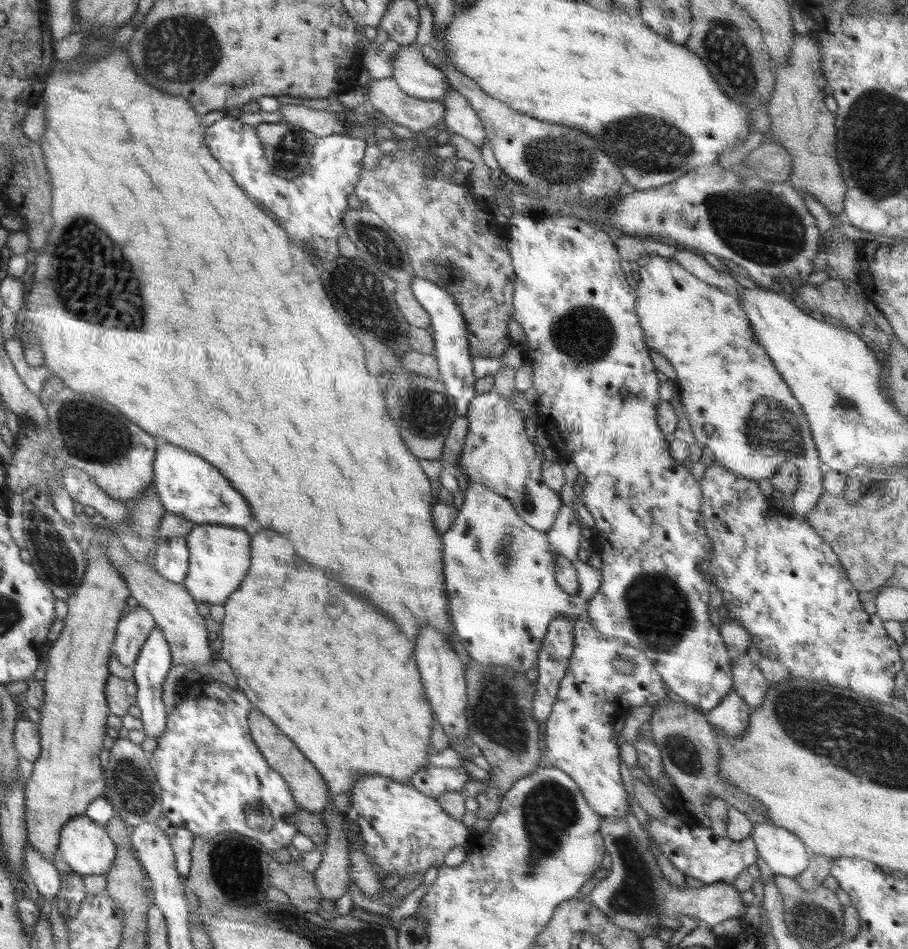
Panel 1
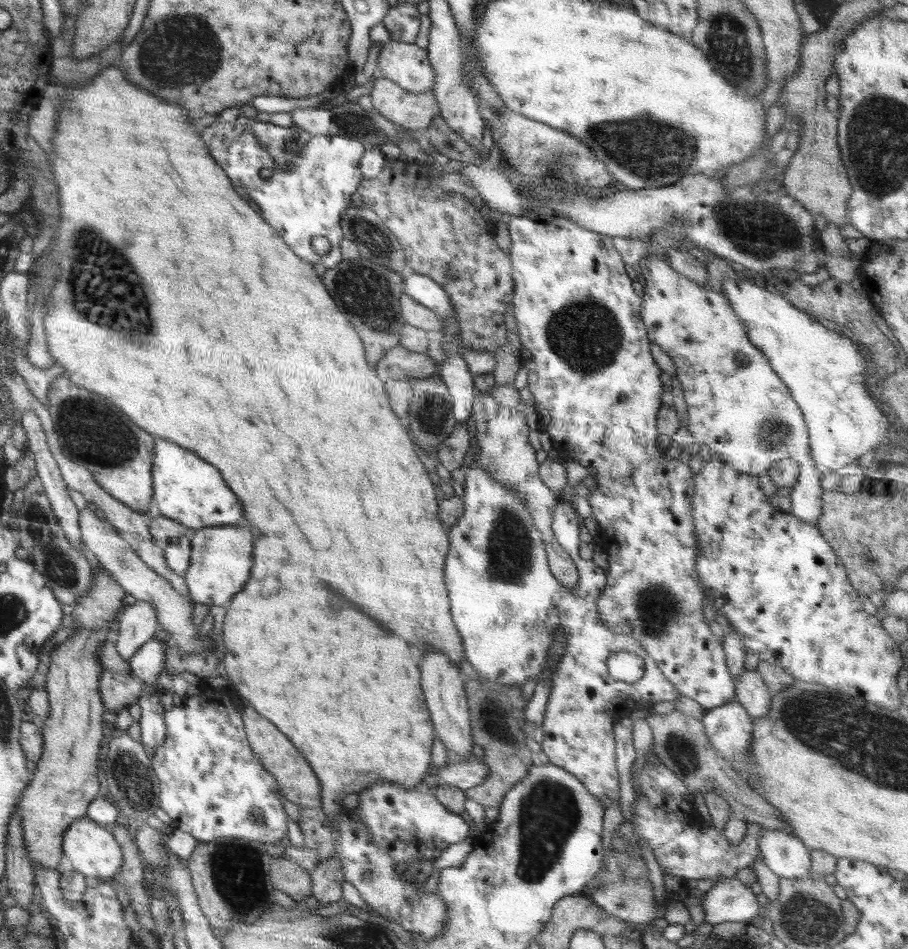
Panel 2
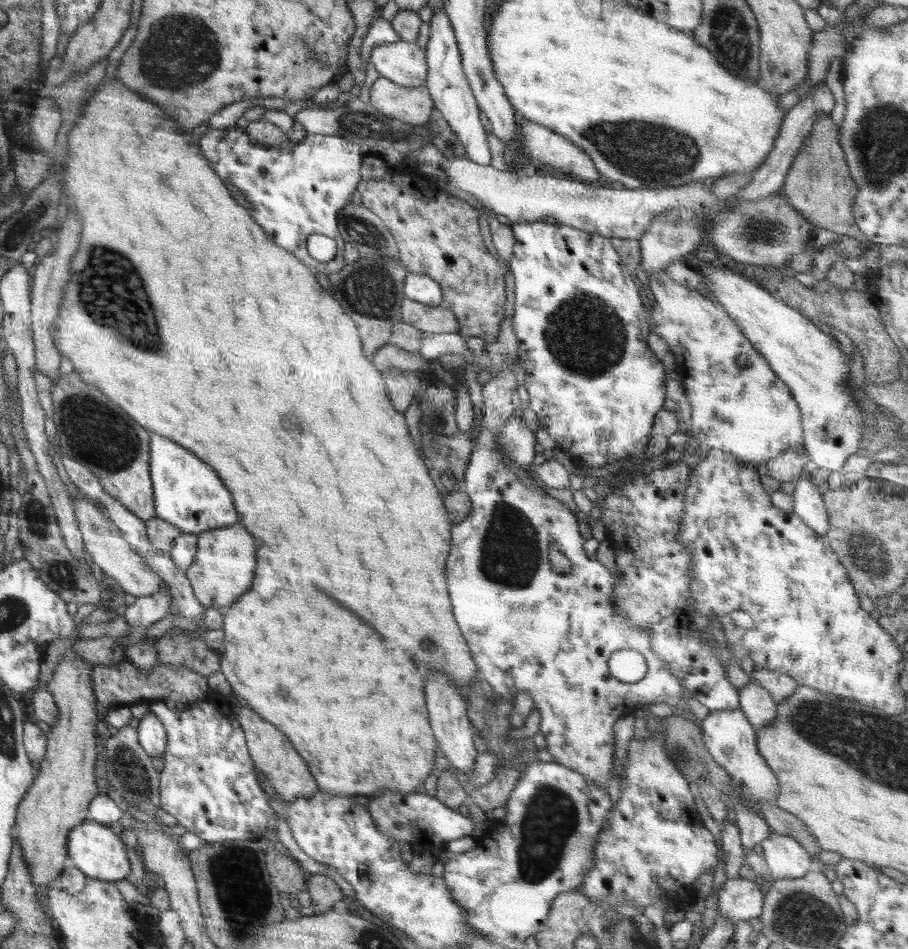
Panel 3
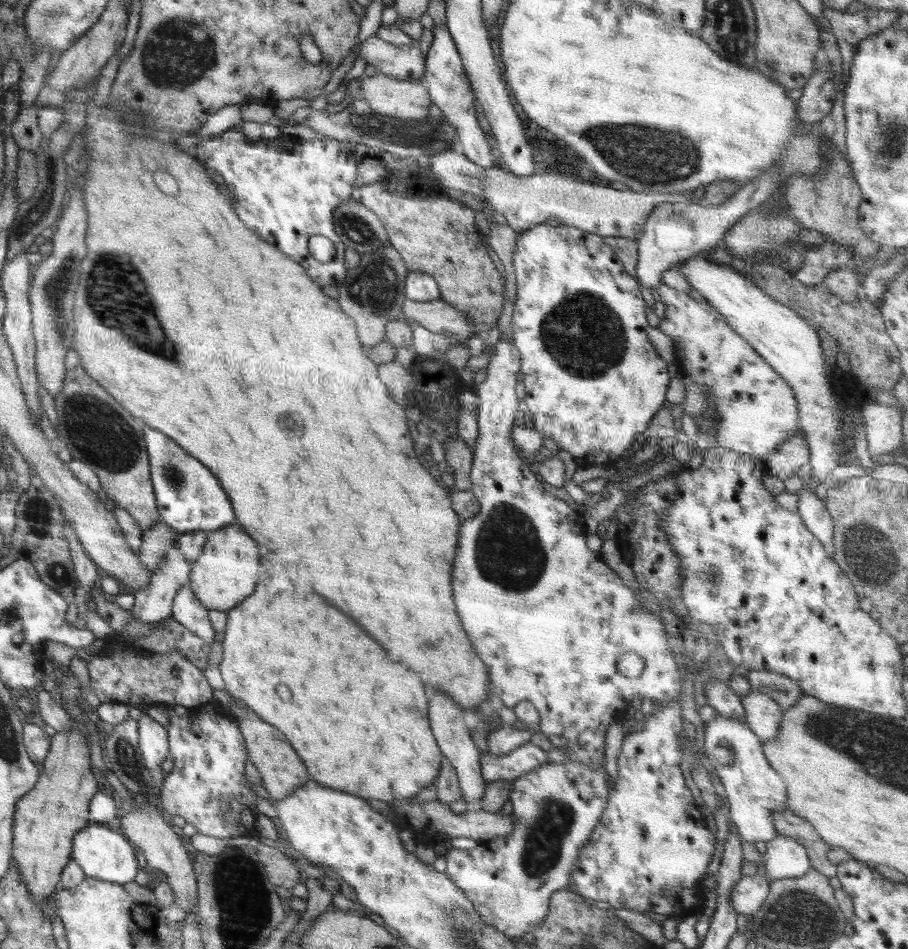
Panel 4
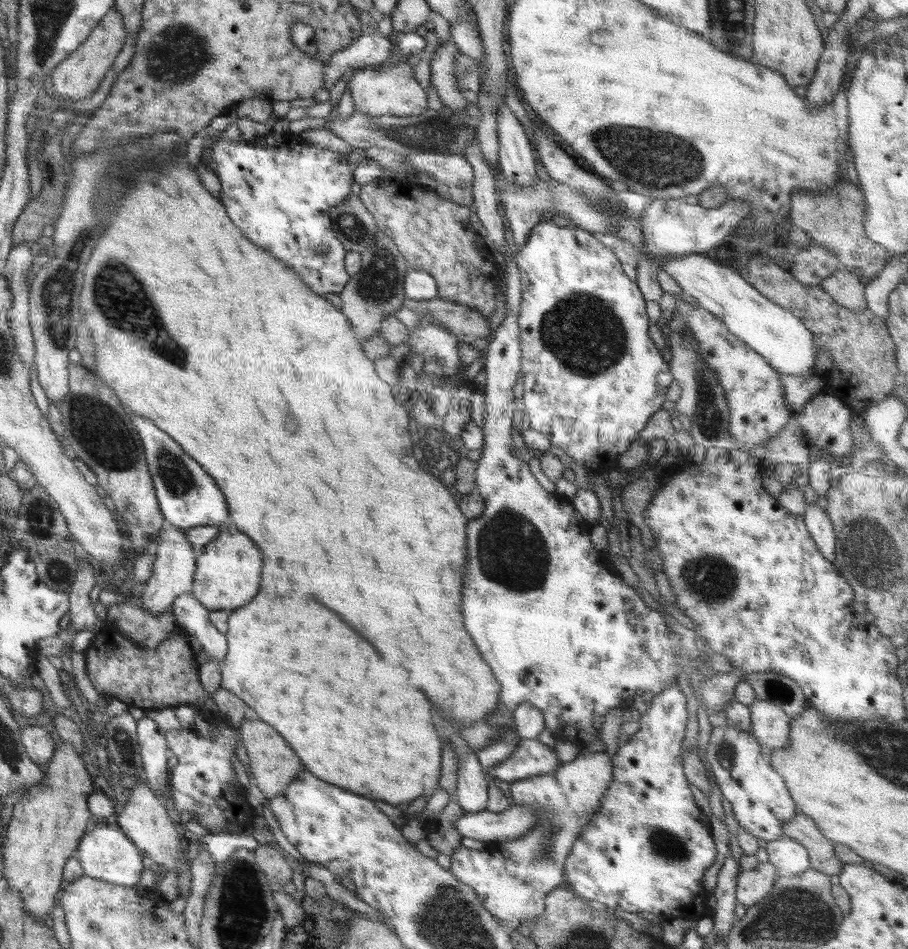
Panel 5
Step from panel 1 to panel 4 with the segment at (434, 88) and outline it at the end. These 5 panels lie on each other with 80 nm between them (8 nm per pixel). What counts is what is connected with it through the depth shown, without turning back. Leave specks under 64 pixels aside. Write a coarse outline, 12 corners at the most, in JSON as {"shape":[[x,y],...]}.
{"shape":[[372,35],[357,58],[400,81],[421,81],[425,58],[417,46]]}

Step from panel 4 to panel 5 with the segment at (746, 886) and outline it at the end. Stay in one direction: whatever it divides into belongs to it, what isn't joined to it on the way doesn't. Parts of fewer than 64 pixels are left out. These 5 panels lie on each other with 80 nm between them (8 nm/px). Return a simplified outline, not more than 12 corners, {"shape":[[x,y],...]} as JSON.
{"shape":[[769,861],[741,871],[735,892],[745,907],[770,894],[777,868]]}

